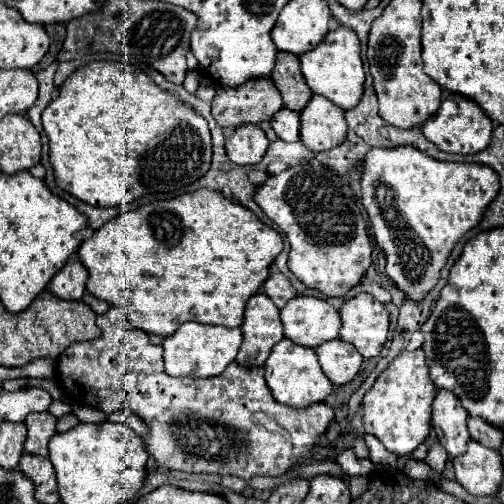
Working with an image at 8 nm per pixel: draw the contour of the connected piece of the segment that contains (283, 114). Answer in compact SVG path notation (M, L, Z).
M281 108L273 116L271 126L281 140L285 142L299 140L299 112L289 112L289 108Z

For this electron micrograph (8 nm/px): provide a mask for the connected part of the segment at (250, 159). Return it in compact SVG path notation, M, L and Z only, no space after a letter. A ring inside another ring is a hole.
M245 124L235 128L235 132L225 140L227 156L235 164L257 164L267 152L269 140L265 132L255 124Z

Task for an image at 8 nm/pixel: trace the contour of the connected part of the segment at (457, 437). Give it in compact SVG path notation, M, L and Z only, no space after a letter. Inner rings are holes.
M437 390L433 400L433 420L431 426L441 442L441 446L449 452L451 458L465 452L465 444L469 440L469 432L465 426L467 412L461 408L461 402L453 392Z

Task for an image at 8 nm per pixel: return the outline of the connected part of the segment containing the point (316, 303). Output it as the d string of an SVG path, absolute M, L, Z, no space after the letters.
M295 296L281 308L281 324L285 338L309 348L339 336L339 312L321 298Z

